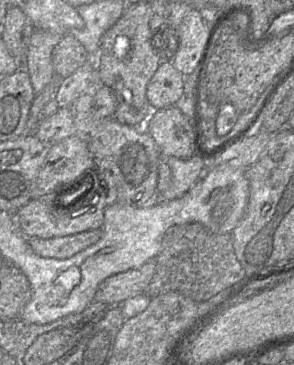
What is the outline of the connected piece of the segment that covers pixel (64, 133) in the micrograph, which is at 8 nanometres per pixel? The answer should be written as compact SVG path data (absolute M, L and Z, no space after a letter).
M59 108L39 122L34 134L40 141L49 145L75 135L74 121L69 108Z

